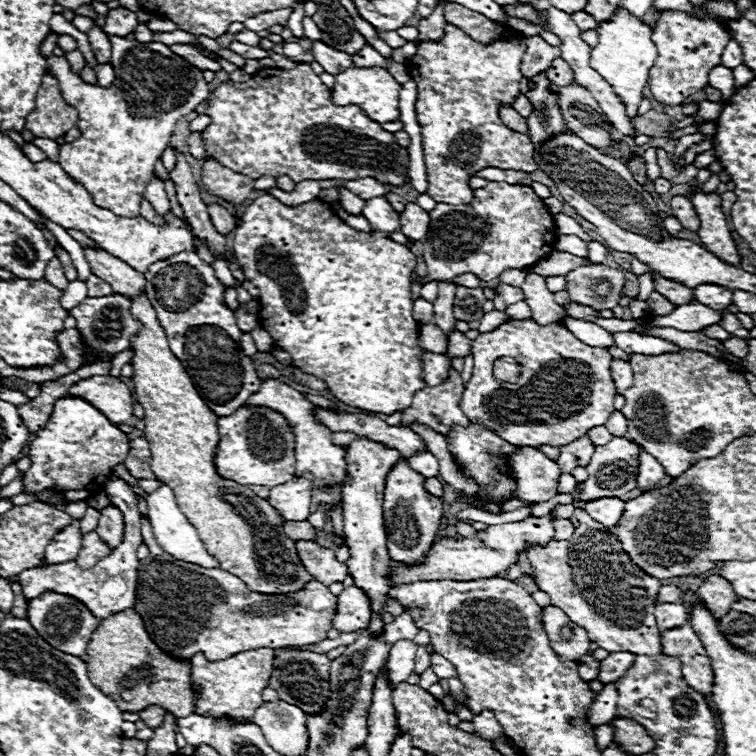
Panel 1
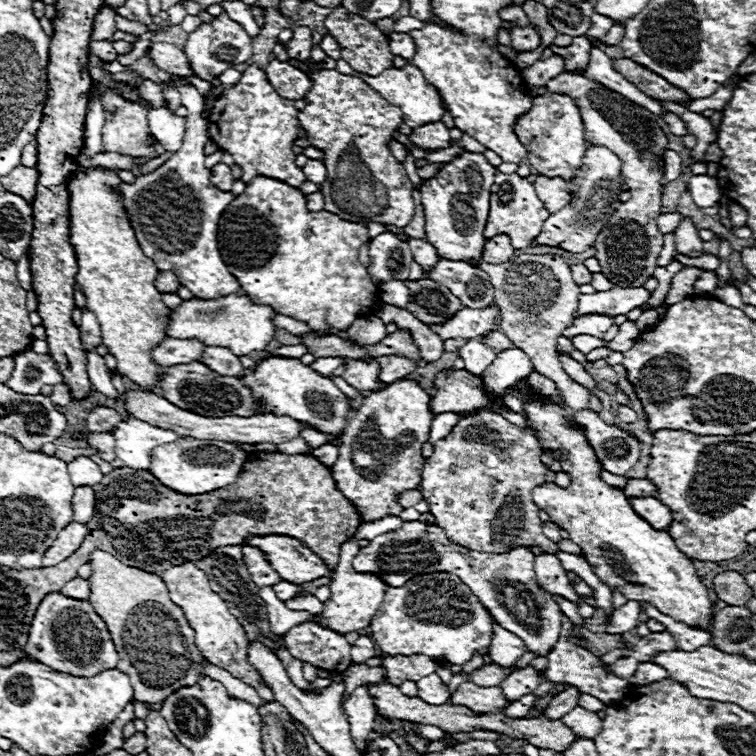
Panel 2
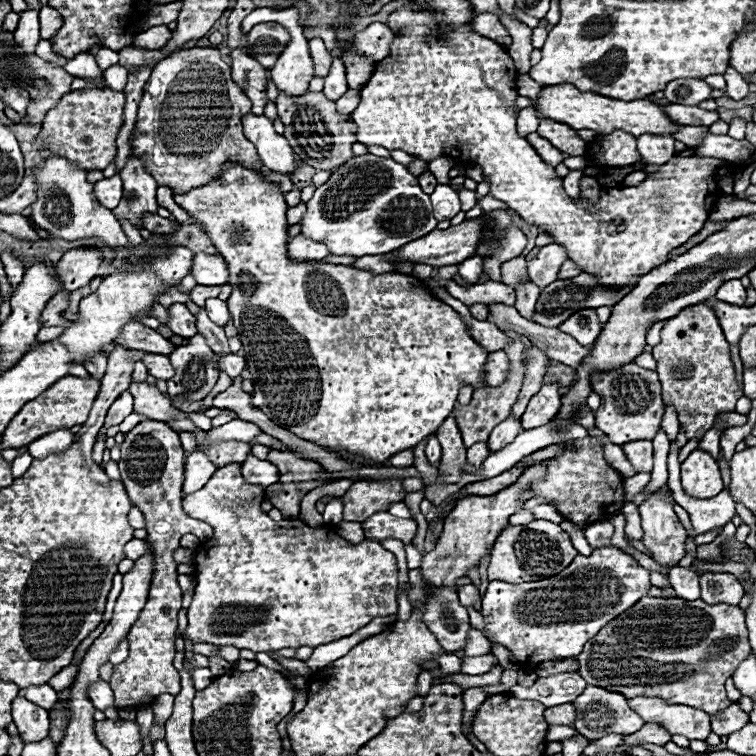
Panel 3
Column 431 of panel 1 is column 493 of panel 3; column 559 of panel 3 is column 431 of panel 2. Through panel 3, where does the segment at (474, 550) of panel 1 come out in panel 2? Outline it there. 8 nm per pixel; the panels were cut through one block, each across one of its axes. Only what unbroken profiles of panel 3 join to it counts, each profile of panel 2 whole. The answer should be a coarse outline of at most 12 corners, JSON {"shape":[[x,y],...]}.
{"shape":[[416,520],[352,566],[392,588],[448,570],[502,628],[546,656],[562,610],[536,554],[464,550]]}

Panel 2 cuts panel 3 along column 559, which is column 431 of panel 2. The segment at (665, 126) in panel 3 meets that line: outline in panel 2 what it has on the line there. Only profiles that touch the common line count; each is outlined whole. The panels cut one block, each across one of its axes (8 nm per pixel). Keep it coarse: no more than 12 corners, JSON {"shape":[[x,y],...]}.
{"shape":[[406,64],[364,78],[398,106],[404,124],[424,126],[442,118],[438,90]]}

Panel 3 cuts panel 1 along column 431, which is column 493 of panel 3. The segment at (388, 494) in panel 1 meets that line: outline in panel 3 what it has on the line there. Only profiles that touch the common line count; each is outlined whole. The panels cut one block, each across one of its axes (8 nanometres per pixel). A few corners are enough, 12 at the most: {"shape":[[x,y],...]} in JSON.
{"shape":[[548,460],[492,496],[464,496],[422,558],[428,588],[450,586],[492,552]]}

